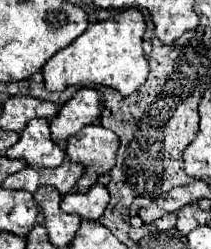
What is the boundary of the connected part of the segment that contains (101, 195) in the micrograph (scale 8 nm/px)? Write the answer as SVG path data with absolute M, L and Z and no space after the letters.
M96 183L86 193L64 195L60 207L64 213L76 213L82 219L94 219L96 221L104 213L108 201L110 201L110 195L108 195L106 187Z

